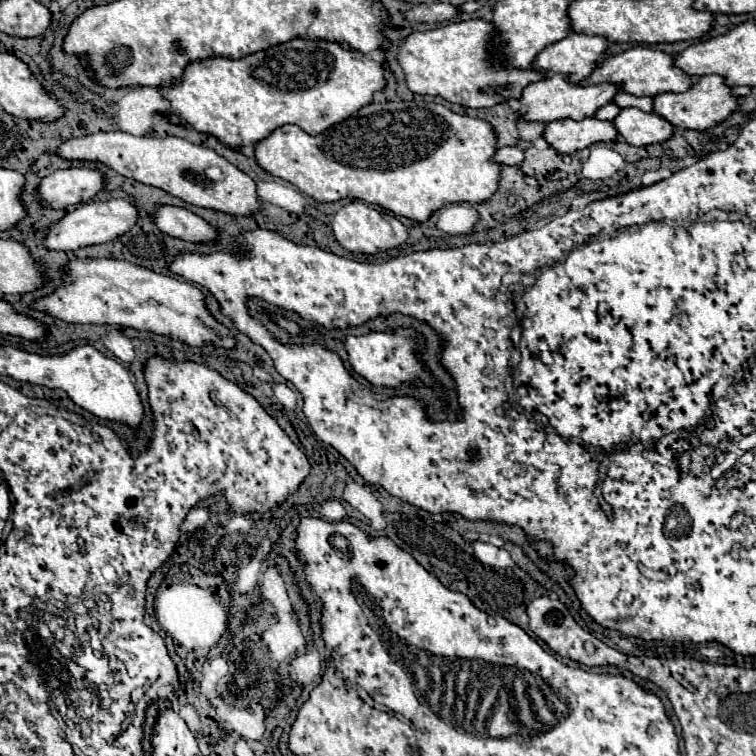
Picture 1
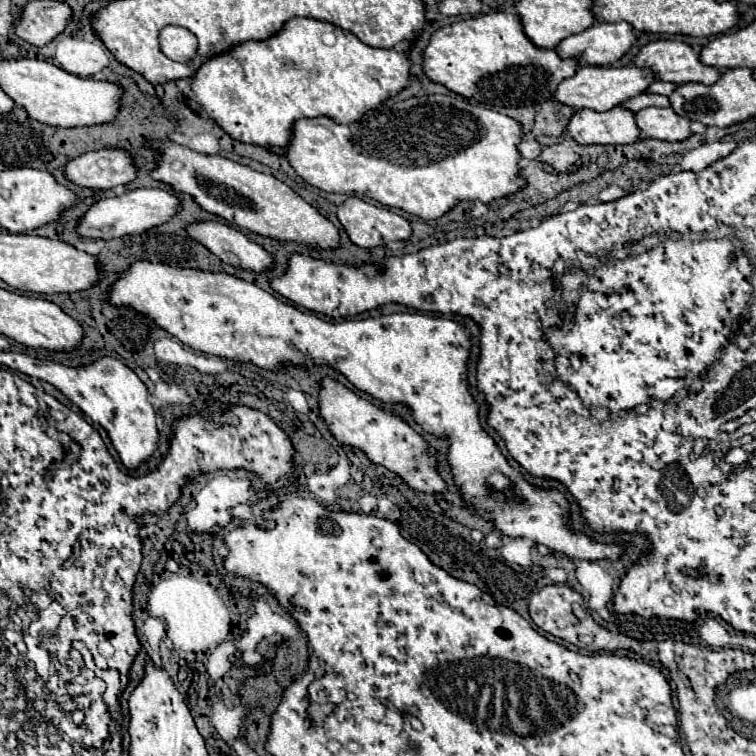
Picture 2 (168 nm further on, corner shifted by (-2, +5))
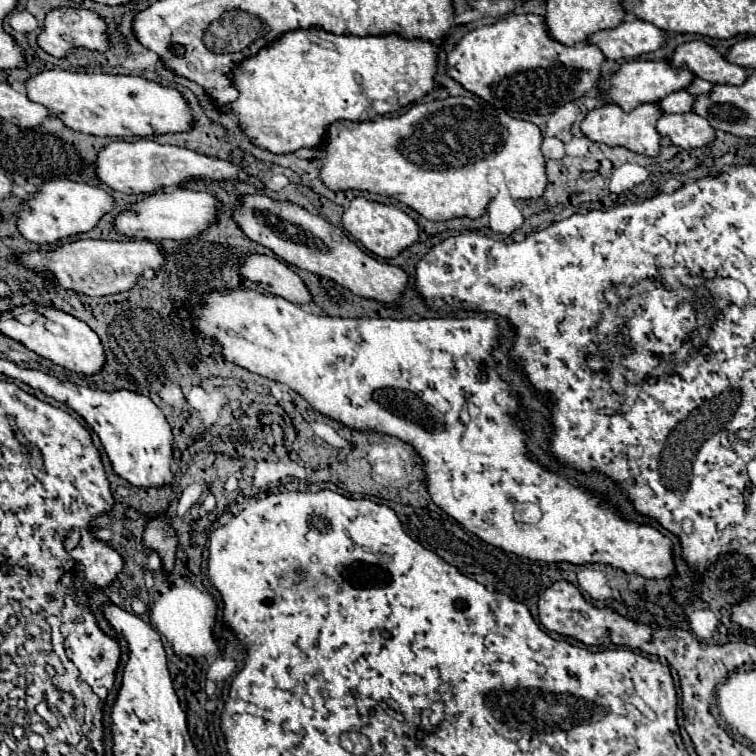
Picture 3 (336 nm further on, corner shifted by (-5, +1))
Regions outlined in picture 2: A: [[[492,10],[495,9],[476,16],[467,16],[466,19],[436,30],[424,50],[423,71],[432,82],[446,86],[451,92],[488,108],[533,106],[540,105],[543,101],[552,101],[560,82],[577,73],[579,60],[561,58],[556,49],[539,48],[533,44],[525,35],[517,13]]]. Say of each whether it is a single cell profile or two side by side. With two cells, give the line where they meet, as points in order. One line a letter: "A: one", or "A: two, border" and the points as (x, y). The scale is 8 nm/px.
A: one

